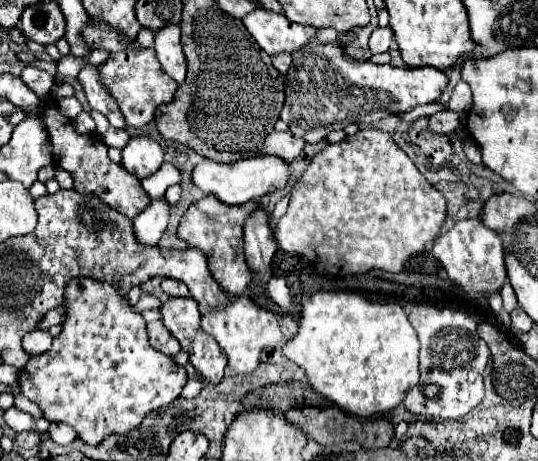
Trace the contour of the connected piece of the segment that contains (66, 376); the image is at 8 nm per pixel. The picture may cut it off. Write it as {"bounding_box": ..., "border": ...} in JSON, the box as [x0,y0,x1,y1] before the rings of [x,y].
{"bounding_box":[19,279,187,445],"border":[[[71,279],[71,283],[67,283],[63,307],[65,319],[61,323],[61,333],[53,339],[51,351],[31,357],[19,373],[21,393],[41,407],[47,421],[69,423],[85,443],[97,445],[105,435],[125,435],[137,427],[147,413],[179,397],[187,381],[185,369],[177,367],[171,357],[149,345],[143,315],[133,309],[127,295],[121,295],[117,287],[99,283],[99,279]]]}

